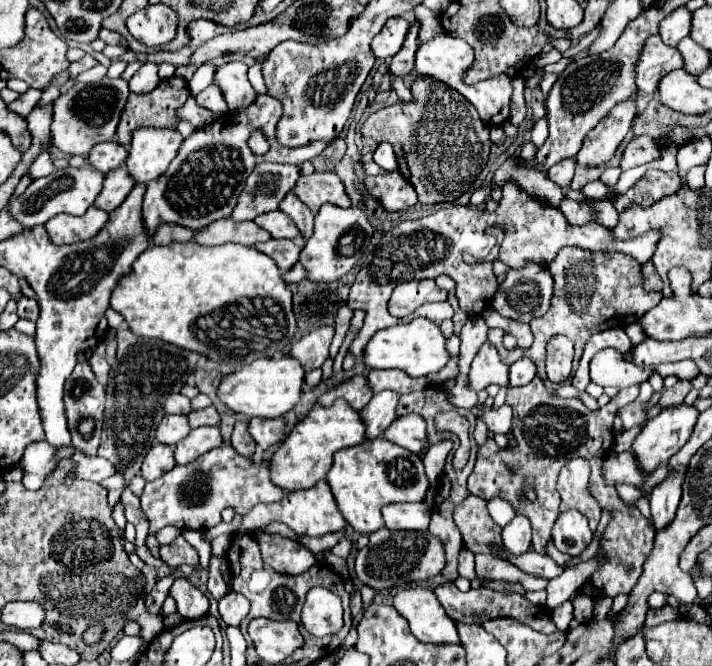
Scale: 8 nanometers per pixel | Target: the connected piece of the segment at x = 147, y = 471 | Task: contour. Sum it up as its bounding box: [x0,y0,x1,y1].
[141,443,175,481]

